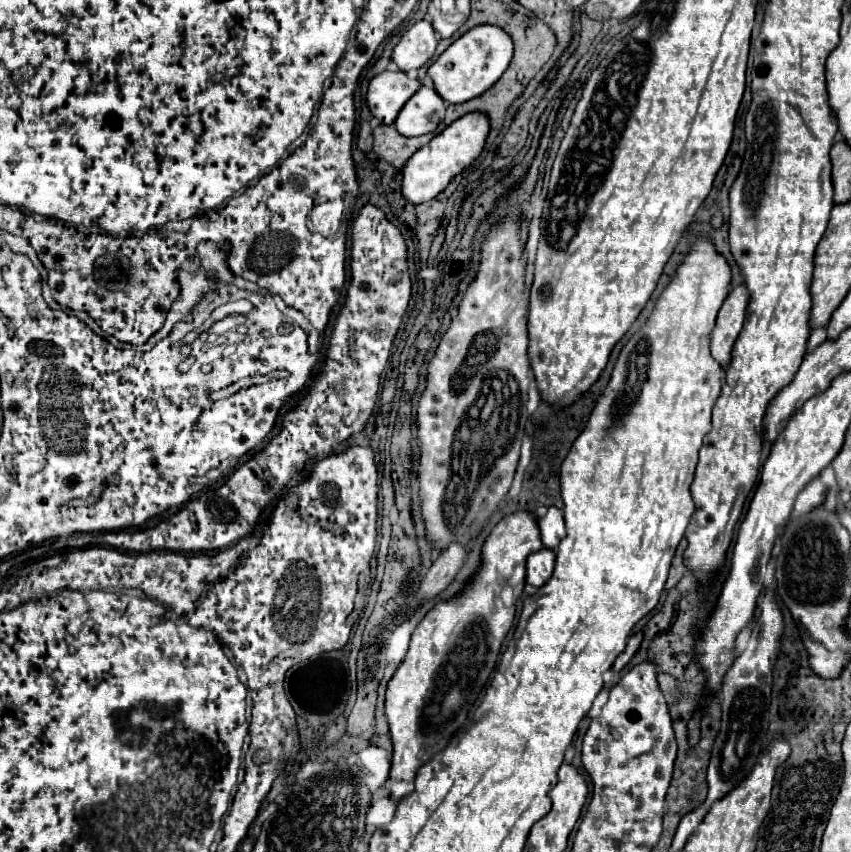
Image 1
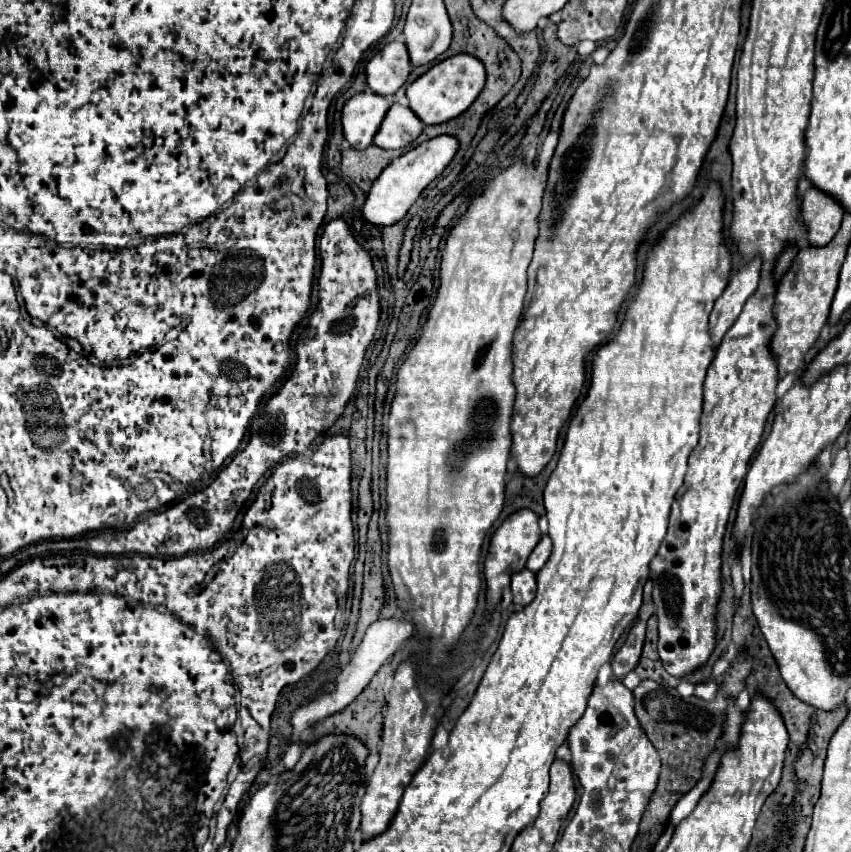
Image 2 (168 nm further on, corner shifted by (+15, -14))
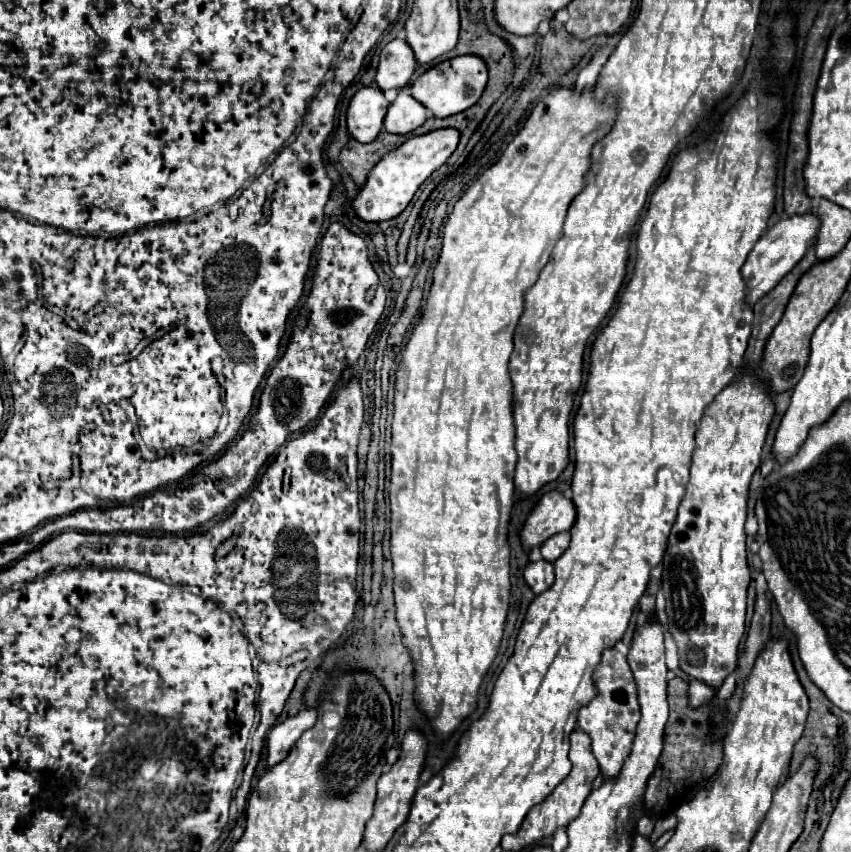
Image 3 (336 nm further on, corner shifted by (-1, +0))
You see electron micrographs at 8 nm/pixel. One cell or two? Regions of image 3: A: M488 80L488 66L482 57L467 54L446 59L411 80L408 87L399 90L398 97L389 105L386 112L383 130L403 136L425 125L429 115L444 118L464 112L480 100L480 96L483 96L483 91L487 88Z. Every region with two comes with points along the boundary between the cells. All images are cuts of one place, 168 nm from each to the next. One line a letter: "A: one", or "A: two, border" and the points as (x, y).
A: two, border (408, 87), (410, 94), (430, 114)

